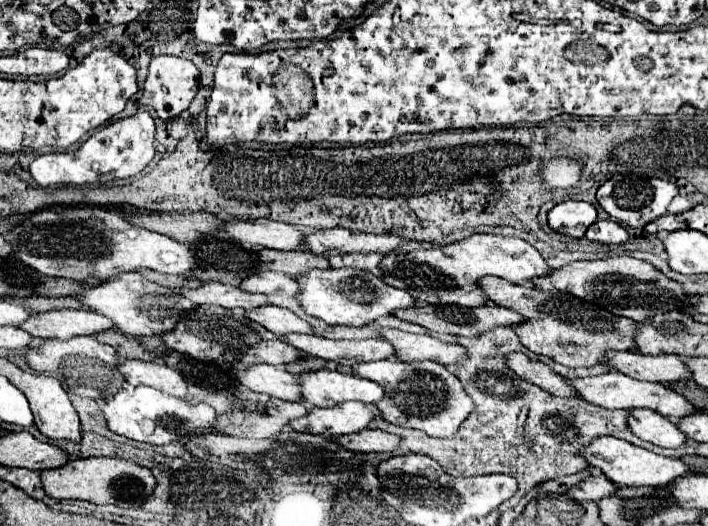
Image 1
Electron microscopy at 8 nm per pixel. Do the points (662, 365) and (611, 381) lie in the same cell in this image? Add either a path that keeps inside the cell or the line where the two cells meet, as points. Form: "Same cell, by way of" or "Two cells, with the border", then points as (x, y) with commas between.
Two cells, with the border (611, 369), (618, 370), (618, 372), (623, 372), (624, 374), (626, 374), (626, 376), (630, 376), (630, 378), (635, 378), (636, 380), (665, 384)

